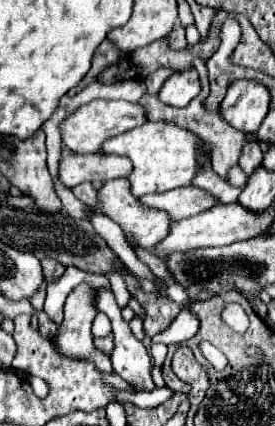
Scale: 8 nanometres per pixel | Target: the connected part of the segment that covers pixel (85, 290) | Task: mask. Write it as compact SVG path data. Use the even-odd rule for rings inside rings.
M80 283L72 293L66 297L64 305L64 321L58 327L58 335L54 337L62 355L70 359L84 359L95 363L102 372L113 373L109 357L96 351L92 343L92 321L94 321L94 303L90 301L92 285Z

